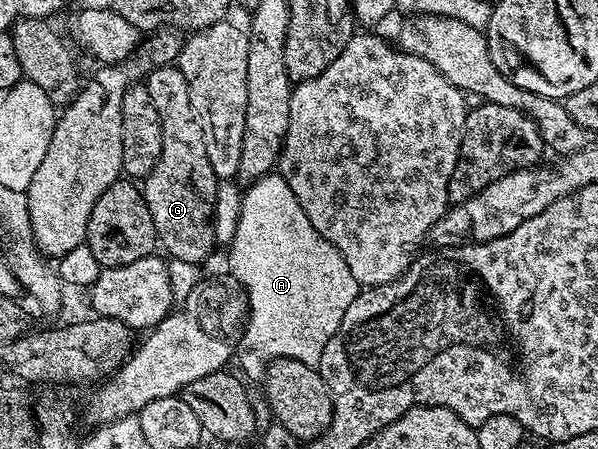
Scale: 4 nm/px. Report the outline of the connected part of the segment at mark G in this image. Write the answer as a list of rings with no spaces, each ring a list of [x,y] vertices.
[[[176,64],[159,67],[144,84],[163,127],[161,158],[143,181],[145,202],[155,223],[160,248],[165,248],[164,252],[174,261],[200,266],[215,248],[213,212],[219,182],[215,171],[211,171],[211,159],[207,159],[201,120],[193,110],[187,79],[183,79],[183,71]]]

